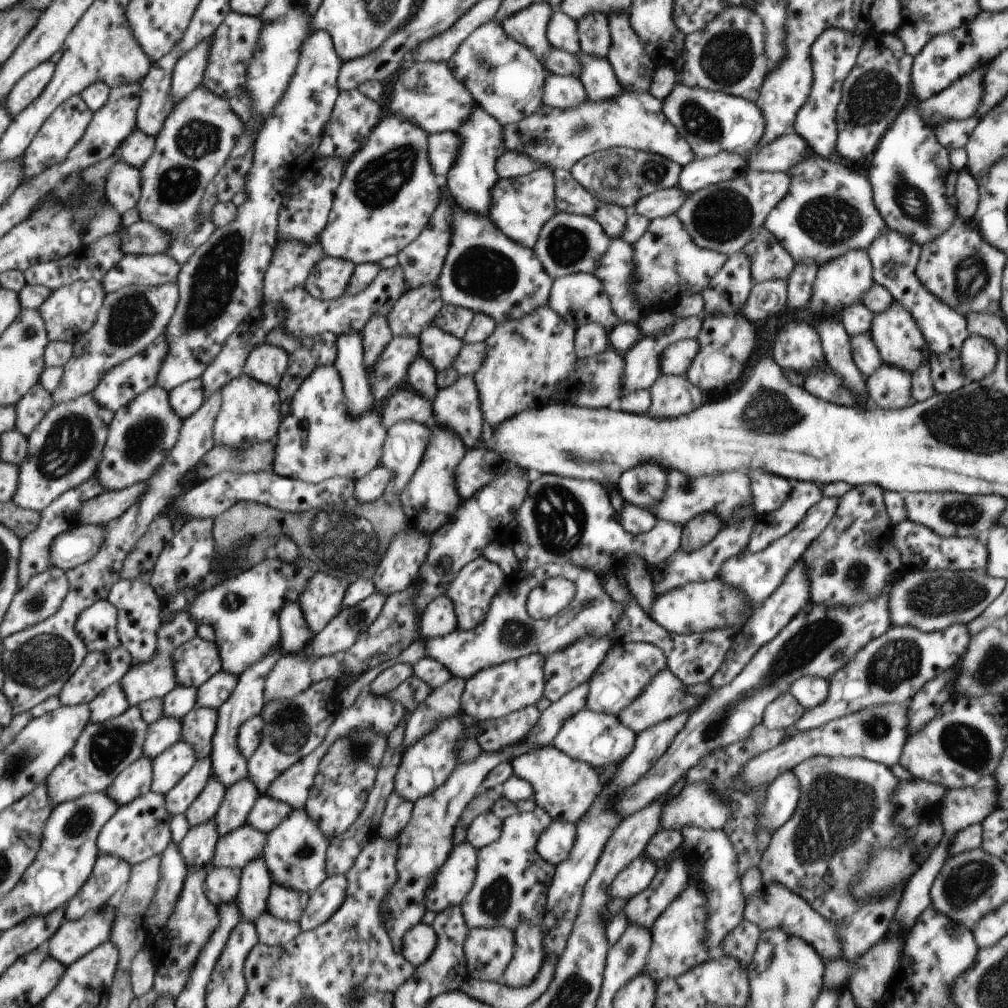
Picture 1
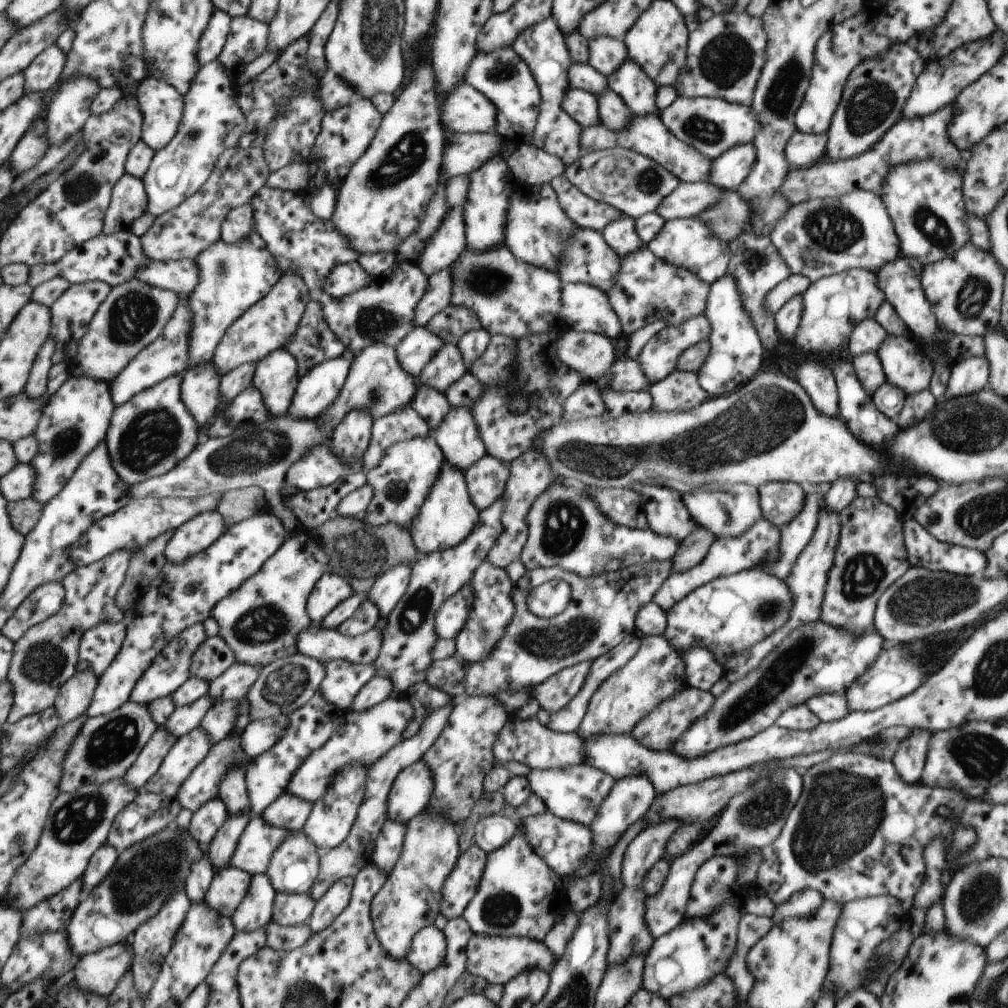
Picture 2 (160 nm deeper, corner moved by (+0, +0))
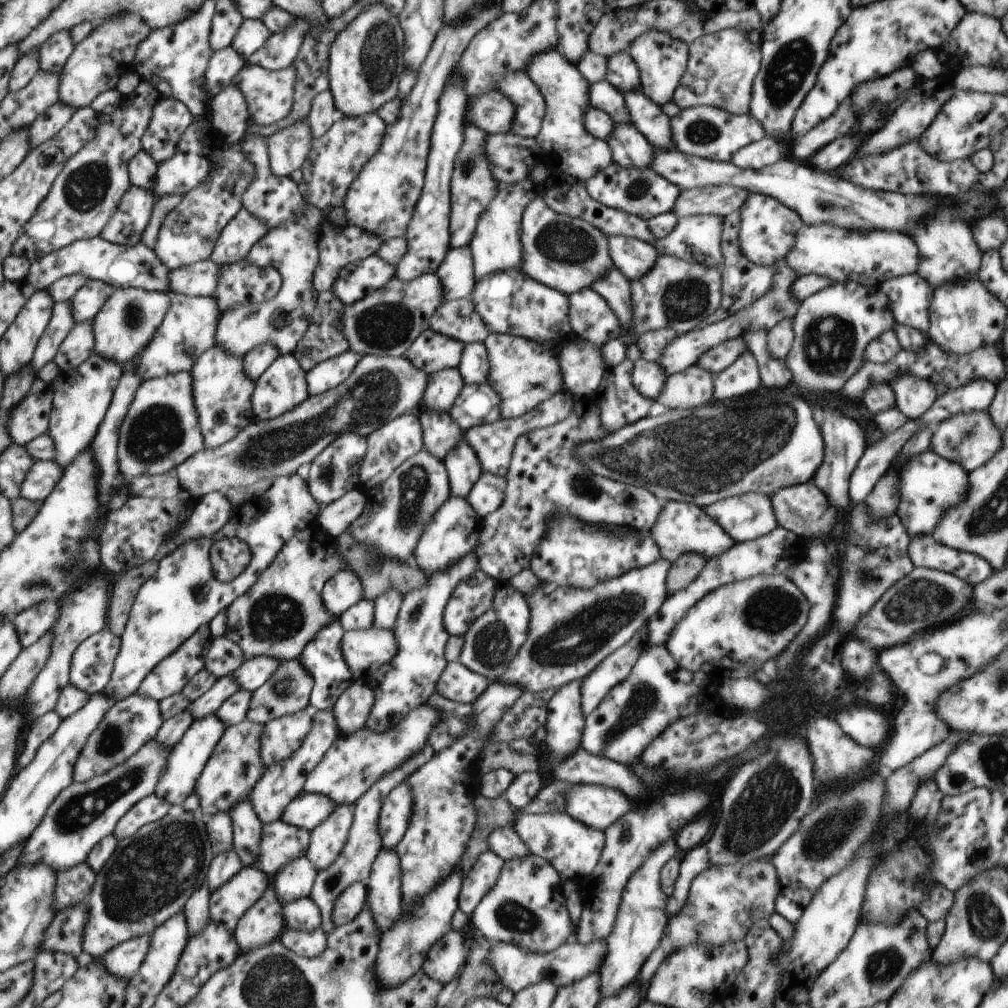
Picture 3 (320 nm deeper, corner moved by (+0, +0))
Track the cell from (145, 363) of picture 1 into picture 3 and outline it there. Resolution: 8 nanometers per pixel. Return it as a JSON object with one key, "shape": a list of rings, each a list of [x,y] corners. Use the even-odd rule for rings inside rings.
{"shape":[[[180,293],[171,296],[164,322],[137,362],[137,375],[143,380],[163,377],[180,371],[191,372],[196,359],[217,344],[217,324],[221,310],[214,297],[191,297]]]}

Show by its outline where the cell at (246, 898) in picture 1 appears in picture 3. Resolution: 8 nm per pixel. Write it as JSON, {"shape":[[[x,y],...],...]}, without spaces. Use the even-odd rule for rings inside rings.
{"shape":[[[272,880],[269,883],[268,890],[246,911],[234,930],[233,935],[242,953],[270,944],[286,930],[282,904],[277,899]]]}

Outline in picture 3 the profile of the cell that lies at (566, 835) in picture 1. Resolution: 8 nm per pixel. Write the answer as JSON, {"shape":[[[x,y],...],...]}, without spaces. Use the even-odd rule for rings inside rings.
{"shape":[[[566,811],[546,814],[518,812],[514,824],[516,834],[526,846],[530,853],[544,858],[562,879],[580,878],[590,875],[605,848],[605,832],[592,828],[582,821],[576,820]]]}

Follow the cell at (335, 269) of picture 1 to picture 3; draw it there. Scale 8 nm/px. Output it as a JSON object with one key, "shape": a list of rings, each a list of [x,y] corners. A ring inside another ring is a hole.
{"shape":[[[372,255],[342,267],[331,289],[345,306],[351,305],[384,287],[395,276],[396,269],[378,255]]]}

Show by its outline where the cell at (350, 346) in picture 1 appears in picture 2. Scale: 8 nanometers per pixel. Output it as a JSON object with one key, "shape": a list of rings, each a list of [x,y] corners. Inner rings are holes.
{"shape":[[[366,408],[350,410],[344,420],[334,428],[330,448],[344,462],[361,460],[370,444],[373,419]]]}

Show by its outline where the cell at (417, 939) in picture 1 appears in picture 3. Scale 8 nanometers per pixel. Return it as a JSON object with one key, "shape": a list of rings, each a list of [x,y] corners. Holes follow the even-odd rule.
{"shape":[[[453,930],[430,950],[430,958],[426,958],[422,970],[445,986],[458,979],[466,966],[468,956],[464,936],[461,931]]]}

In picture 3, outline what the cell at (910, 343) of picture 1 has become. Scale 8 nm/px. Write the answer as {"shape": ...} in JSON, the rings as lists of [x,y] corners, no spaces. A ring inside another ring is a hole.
{"shape":[[[899,375],[888,384],[894,391],[898,410],[908,418],[922,416],[936,400],[937,392],[928,381],[914,378],[914,375]]]}

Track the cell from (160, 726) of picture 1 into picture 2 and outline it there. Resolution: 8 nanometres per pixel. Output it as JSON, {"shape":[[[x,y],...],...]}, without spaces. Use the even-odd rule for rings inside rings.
{"shape":[[[208,693],[202,696],[199,700],[196,700],[193,704],[177,707],[170,718],[160,726],[160,728],[166,728],[172,736],[176,736],[177,739],[192,732],[194,728],[198,728],[204,714],[210,710],[211,706],[215,704],[215,700],[211,700]]]}

